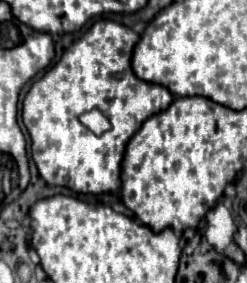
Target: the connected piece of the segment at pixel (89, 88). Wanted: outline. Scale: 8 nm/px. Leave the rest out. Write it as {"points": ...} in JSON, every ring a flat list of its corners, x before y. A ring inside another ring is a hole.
{"points":[[98,20,88,28,88,32,82,38,78,38,62,54,62,58,38,82,32,84,22,104,22,122,32,140,32,158,36,162,36,168,48,184,66,186,78,194,102,194,102,192,120,190,120,164,122,164,122,156,124,156,128,140,140,130,146,118,166,110,174,100,168,88,158,84,148,84,134,76,130,68,130,56,138,38,140,36,134,30,118,22],[94,108,100,110,112,124,112,128,102,136,92,134,78,120,82,112,88,112]]}

